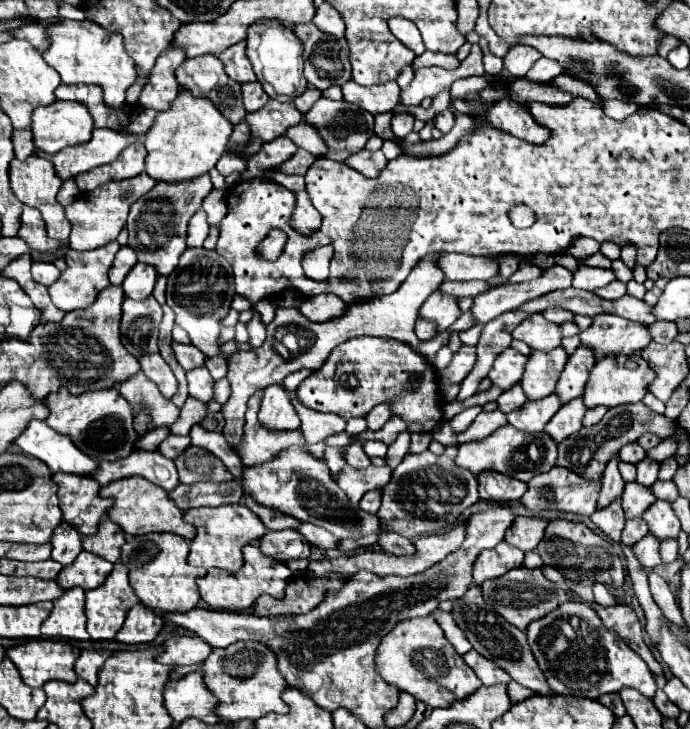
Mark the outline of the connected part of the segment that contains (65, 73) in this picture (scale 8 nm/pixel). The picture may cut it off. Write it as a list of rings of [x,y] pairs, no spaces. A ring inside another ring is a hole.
[[[61,20],[49,26],[49,52],[43,54],[45,62],[53,66],[63,84],[97,84],[103,88],[105,104],[121,108],[127,88],[137,80],[137,64],[123,48],[123,38],[115,32],[107,32],[91,20]]]

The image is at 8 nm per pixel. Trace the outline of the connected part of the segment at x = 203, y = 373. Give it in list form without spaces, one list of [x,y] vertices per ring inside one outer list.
[[[205,366],[189,370],[187,380],[189,380],[189,396],[193,396],[195,400],[201,400],[201,402],[211,402],[213,400],[215,380],[211,378],[211,374]]]

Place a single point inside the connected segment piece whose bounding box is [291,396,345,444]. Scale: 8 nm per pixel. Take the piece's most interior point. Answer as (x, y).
(316, 426)

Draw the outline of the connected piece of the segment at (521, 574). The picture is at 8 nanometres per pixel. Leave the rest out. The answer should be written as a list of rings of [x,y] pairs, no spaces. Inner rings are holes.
[[[525,566],[515,568],[513,572],[507,572],[501,578],[487,580],[481,590],[483,590],[485,602],[489,606],[493,606],[509,624],[513,624],[521,630],[525,630],[529,626],[529,622],[547,616],[549,612],[553,612],[559,606],[555,584],[551,580],[547,580],[541,570],[529,570]]]

